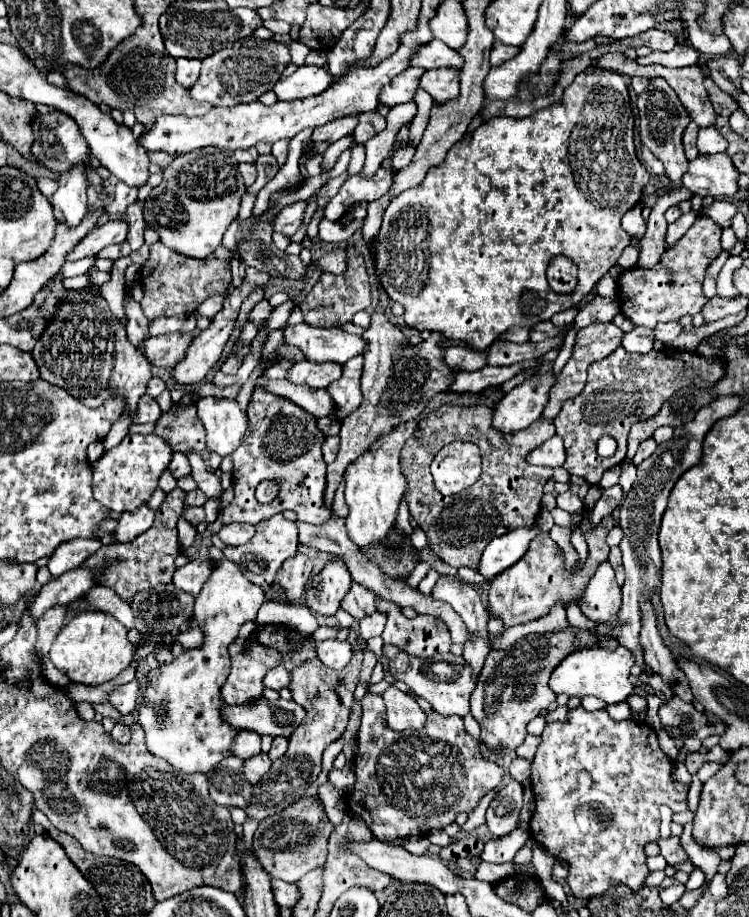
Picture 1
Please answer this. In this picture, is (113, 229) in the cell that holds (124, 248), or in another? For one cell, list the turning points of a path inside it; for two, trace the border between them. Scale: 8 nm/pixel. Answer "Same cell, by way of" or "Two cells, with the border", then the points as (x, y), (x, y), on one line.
Two cells, with the border (97, 256), (98, 253), (107, 246), (121, 244), (122, 242), (127, 241)

